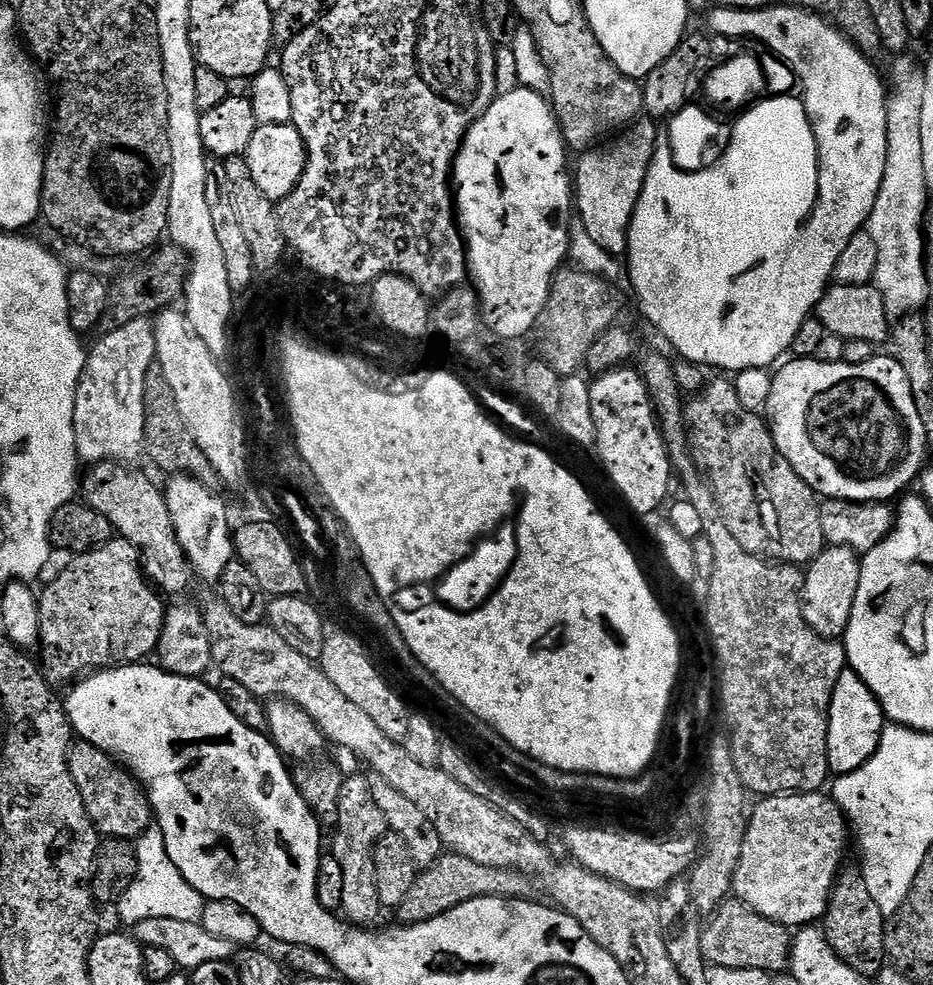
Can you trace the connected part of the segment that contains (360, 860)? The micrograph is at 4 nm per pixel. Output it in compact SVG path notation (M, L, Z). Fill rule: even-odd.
M344 776L342 790L338 790L338 806L336 807L336 837L332 840L330 855L338 858L338 866L342 866L342 906L340 912L343 919L352 926L372 926L382 913L380 895L378 894L378 878L374 866L376 844L383 836L389 835L388 823L381 808L374 802L374 794L370 791L368 776Z

